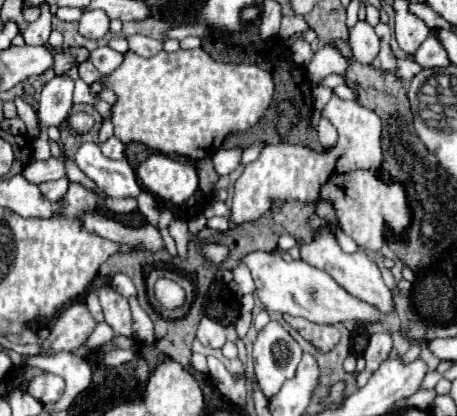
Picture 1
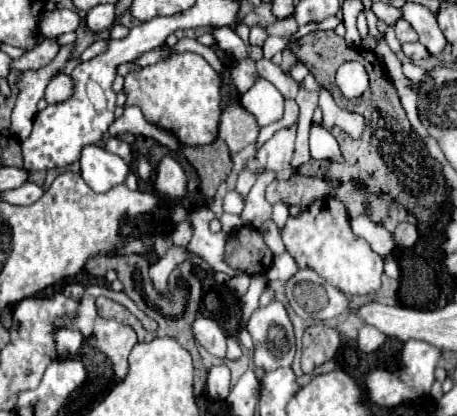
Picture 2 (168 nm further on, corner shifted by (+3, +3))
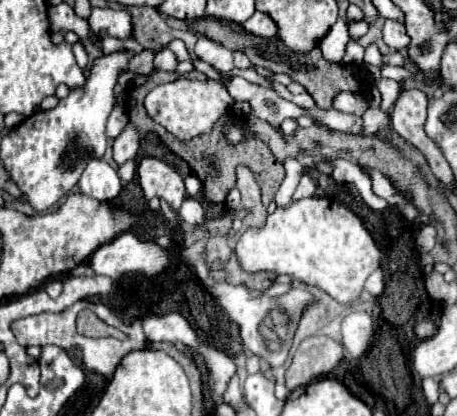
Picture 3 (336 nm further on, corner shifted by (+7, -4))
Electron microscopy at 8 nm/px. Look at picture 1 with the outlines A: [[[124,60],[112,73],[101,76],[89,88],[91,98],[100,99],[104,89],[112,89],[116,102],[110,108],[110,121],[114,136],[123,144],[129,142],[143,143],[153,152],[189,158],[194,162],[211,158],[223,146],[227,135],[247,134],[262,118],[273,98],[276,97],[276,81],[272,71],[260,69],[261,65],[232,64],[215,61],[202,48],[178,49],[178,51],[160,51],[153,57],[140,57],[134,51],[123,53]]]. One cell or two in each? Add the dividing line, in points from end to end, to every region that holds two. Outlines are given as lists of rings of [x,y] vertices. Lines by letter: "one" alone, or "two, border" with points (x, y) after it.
A: one

